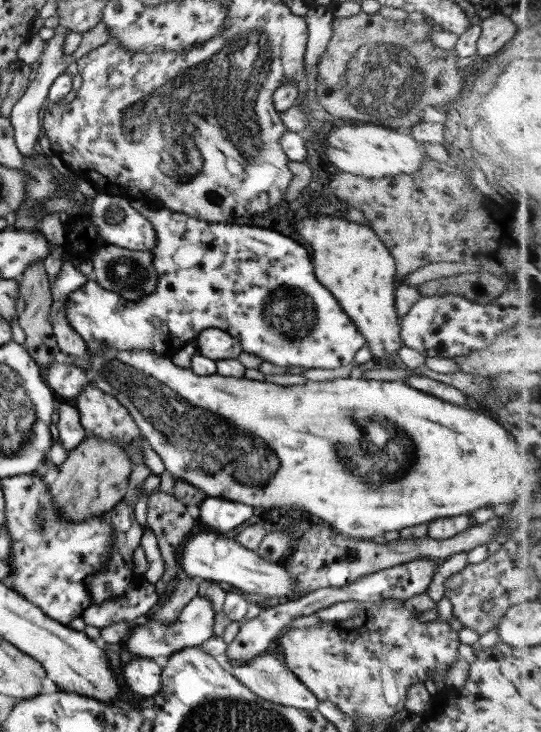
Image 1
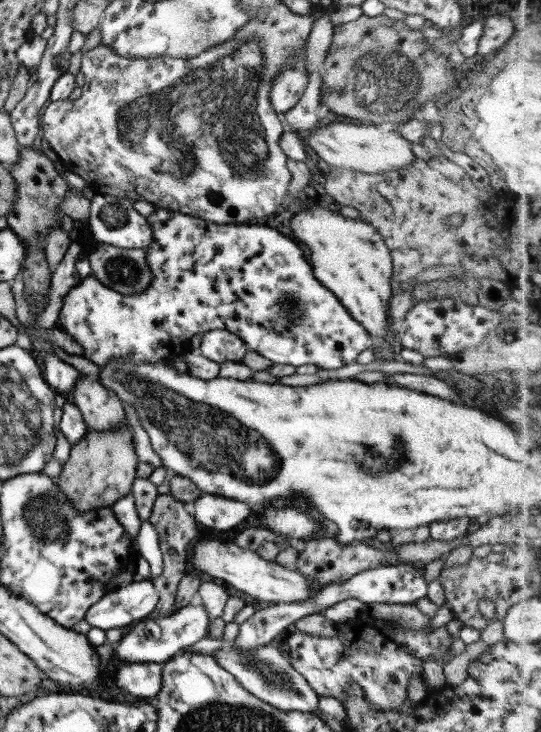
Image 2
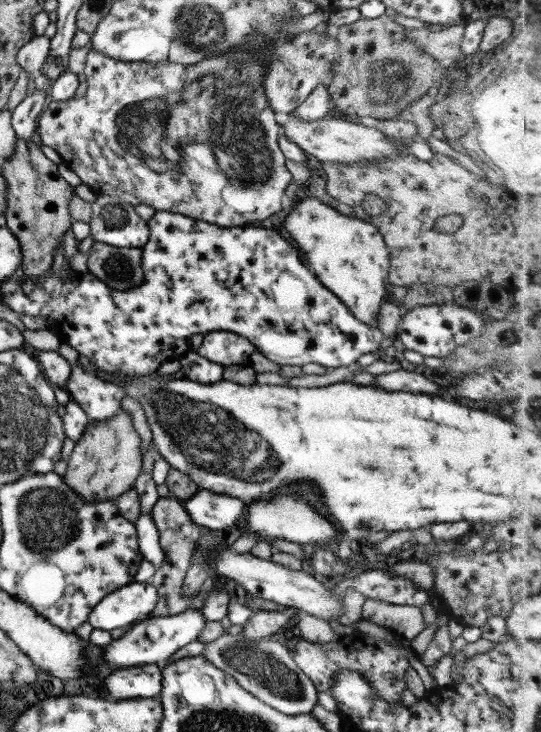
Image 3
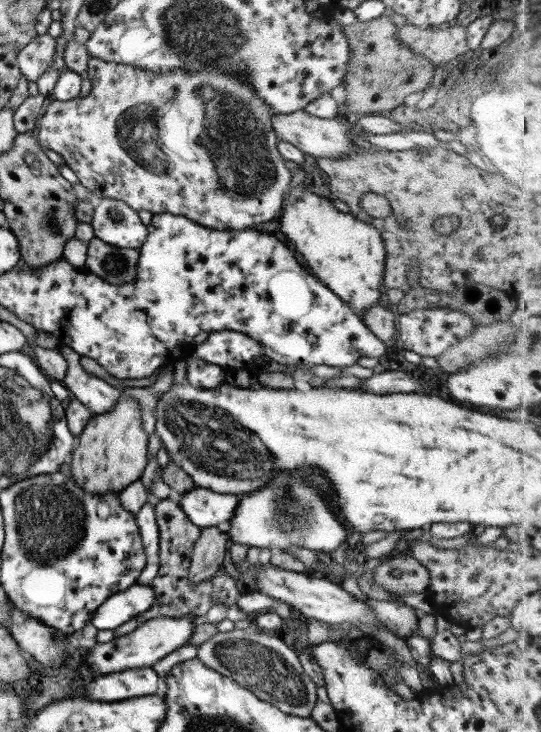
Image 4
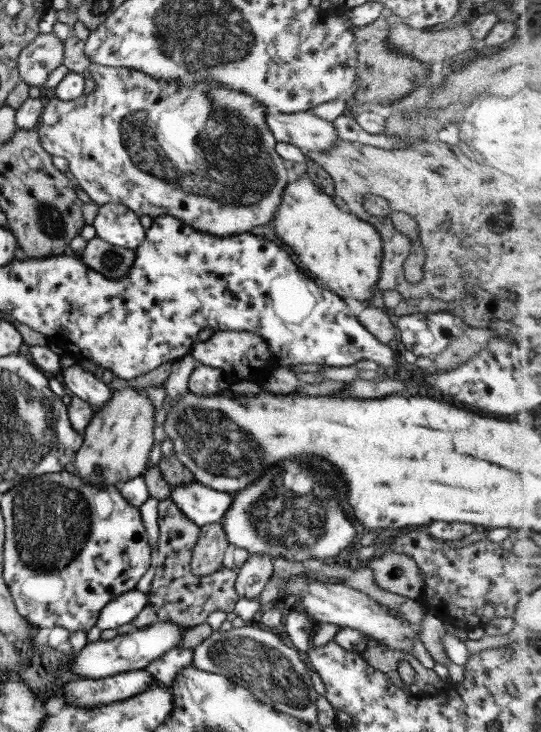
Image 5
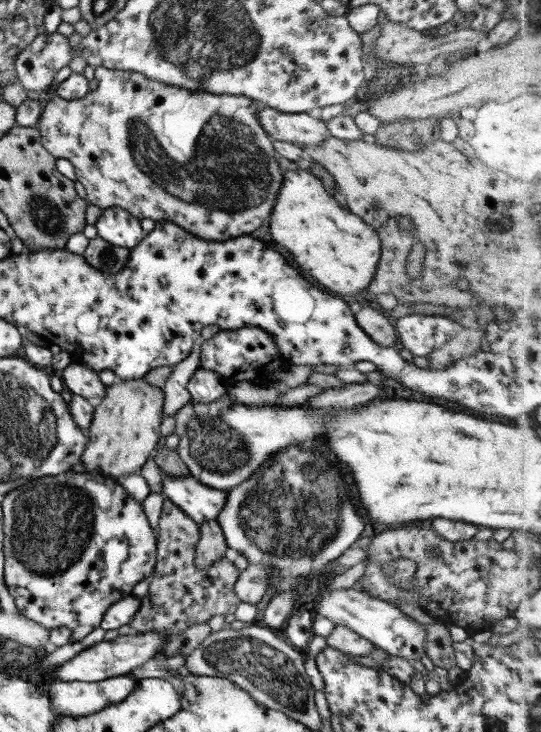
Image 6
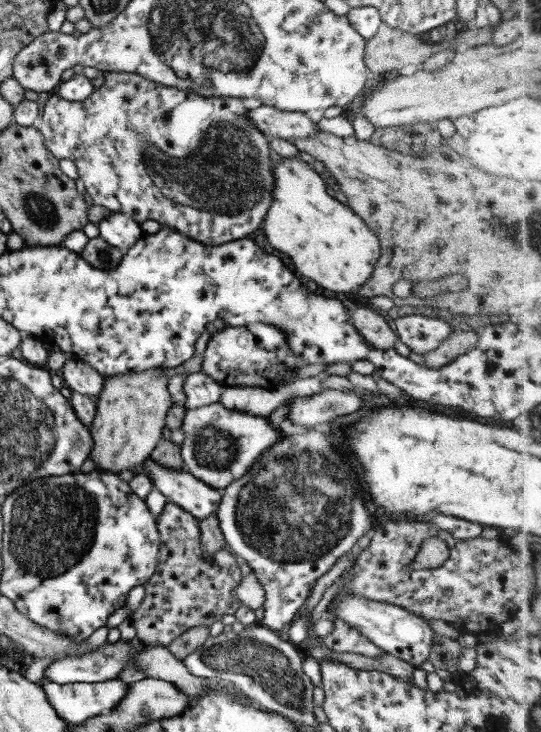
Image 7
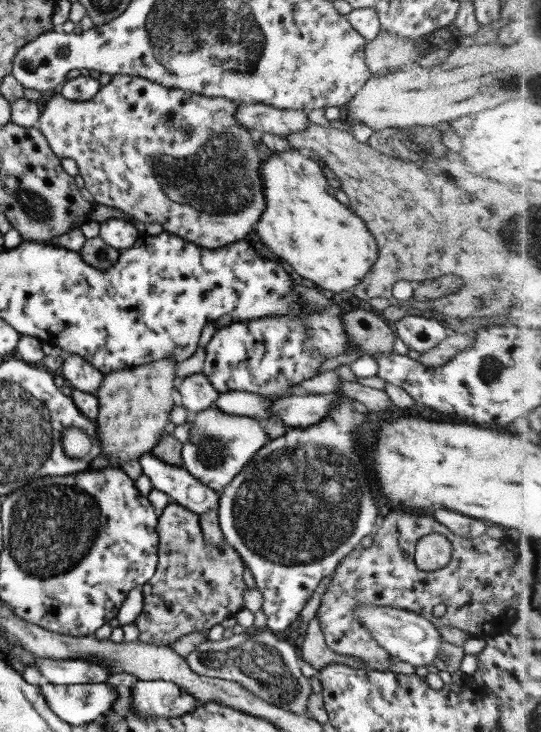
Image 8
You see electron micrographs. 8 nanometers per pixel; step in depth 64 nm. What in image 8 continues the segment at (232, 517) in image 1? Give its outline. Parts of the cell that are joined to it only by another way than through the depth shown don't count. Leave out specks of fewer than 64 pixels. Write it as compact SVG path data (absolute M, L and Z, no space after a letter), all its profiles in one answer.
M151 451L139 457L142 474L152 481L154 489L170 496L172 502L201 515L208 509L217 508L219 492L202 484L183 467L172 466L153 456Z

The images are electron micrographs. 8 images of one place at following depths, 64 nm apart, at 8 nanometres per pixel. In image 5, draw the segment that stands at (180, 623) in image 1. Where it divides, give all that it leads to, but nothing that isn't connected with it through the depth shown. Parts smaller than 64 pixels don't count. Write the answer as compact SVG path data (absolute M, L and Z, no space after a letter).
M156 622L156 624L150 624L148 628L136 629L130 634L117 635L111 640L100 639L86 643L72 661L70 672L80 676L80 679L94 680L122 672L144 669L155 658L159 658L171 648L176 648L176 643L182 639L185 632L186 628L180 628L172 622Z

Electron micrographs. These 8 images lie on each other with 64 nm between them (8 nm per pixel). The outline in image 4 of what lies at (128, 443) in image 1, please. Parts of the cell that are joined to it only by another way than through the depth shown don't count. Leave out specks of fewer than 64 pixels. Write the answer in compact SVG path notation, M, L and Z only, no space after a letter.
M72 351L65 352L68 359L68 367L66 375L64 375L64 380L62 380L62 385L68 390L71 395L71 398L80 400L90 411L92 411L92 417L96 415L102 415L110 409L113 408L113 405L116 404L117 399L120 396L132 396L139 401L140 406L145 409L149 408L154 410L158 407L158 402L162 395L172 388L172 382L174 381L174 373L168 372L156 380L156 382L146 388L127 388L125 390L117 389L112 387L109 383L106 383L103 379L96 377L92 374L88 374L86 370L82 368L79 364L79 356Z

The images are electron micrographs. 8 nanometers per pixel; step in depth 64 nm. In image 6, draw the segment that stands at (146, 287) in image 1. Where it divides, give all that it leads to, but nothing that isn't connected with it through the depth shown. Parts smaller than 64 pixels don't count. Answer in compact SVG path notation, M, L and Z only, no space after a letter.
M100 237L90 239L83 257L86 262L104 274L116 274L128 261L131 249L111 245Z

